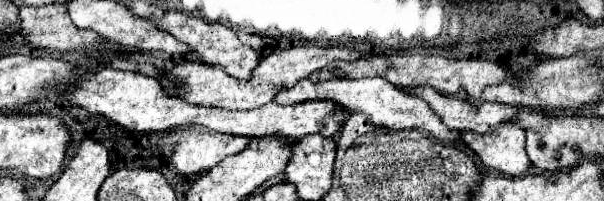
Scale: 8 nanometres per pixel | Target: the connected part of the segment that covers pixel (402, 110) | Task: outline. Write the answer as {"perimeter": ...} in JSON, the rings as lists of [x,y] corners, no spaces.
{"perimeter":[[[381,77],[329,79],[329,81],[319,81],[319,83],[311,83],[309,78],[305,78],[291,88],[282,88],[274,98],[280,105],[297,105],[297,103],[313,101],[313,99],[331,99],[343,105],[349,113],[365,113],[371,117],[375,125],[383,125],[391,129],[417,129],[439,141],[459,141],[461,139],[461,133],[455,133],[453,129],[445,129],[443,121],[439,121],[439,117],[431,113],[431,107],[425,101],[411,97],[411,93],[403,93],[403,89],[391,85],[387,79],[381,79]]]}

